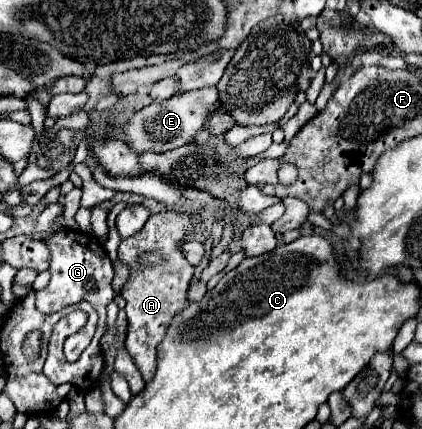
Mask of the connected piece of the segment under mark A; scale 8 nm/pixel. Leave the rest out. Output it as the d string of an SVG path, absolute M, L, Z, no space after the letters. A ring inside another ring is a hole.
M163 211L151 215L145 227L127 239L121 239L117 250L119 261L129 267L129 279L121 289L121 297L127 301L127 319L129 333L125 339L125 349L129 351L133 363L141 371L145 381L151 381L155 375L155 351L159 341L165 337L165 331L171 323L171 317L187 305L187 287L193 277L193 265L185 261L181 245L189 239L193 231L193 213ZM155 251L163 257L159 265L143 265L141 255Z

